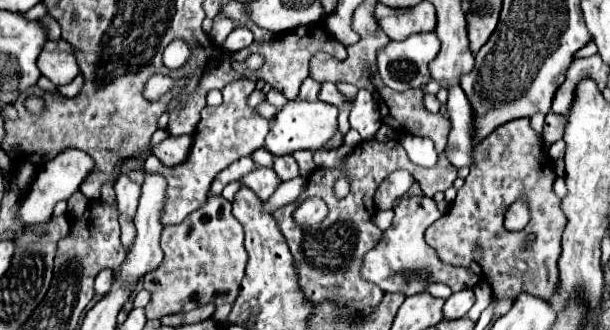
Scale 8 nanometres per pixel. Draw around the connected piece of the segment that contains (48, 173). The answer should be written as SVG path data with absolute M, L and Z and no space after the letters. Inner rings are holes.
M65 149L65 151L61 151L57 157L47 161L47 165L43 165L39 175L31 183L31 191L29 191L29 195L25 197L25 201L21 205L19 219L23 223L27 223L27 225L37 225L37 223L49 221L49 217L53 215L55 203L57 201L67 201L73 193L77 193L79 185L87 179L91 169L93 169L93 159L87 153L83 153L79 149Z

